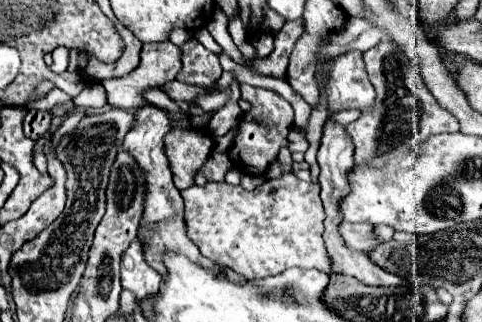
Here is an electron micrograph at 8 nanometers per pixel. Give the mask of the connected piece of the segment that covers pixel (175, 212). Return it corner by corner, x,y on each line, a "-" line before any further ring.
145,105
139,111
133,113
135,121
131,131
127,131
125,139
123,139
123,149
129,151
129,155
133,155
133,159
137,159
139,167
145,171
145,179
147,179
147,187
145,187
145,203
143,203
143,215
141,215
141,223
139,223
139,239
143,243
143,251
145,251
145,261
163,275
163,279
167,277
165,273
165,265
161,261
161,255
165,251
179,251
183,255
187,255
191,261
195,259
199,265
207,267
207,269
219,269
213,261
209,261
207,257
203,257
199,253
199,249
193,245
193,241
187,237
185,233
185,221
183,221
183,199
177,191
177,187
173,185
173,175
167,163
167,157
163,155
163,137
171,131
171,119
157,107
153,105

